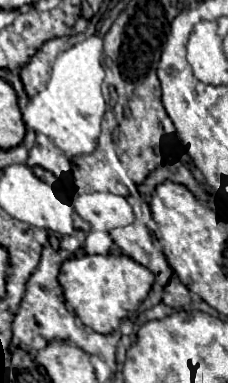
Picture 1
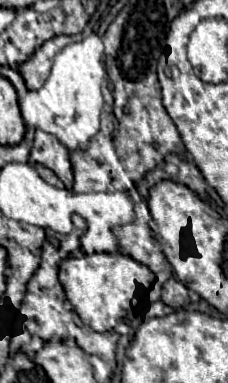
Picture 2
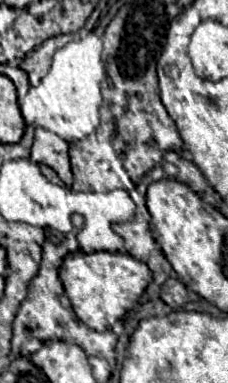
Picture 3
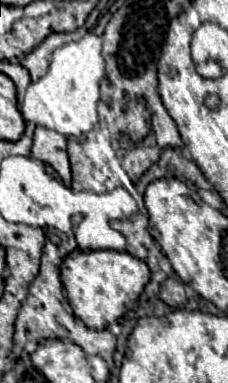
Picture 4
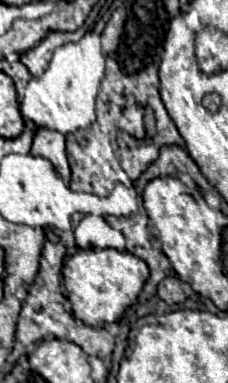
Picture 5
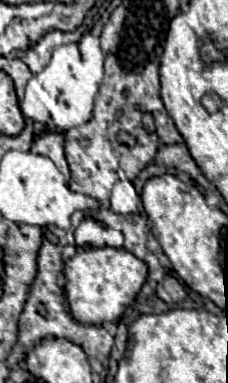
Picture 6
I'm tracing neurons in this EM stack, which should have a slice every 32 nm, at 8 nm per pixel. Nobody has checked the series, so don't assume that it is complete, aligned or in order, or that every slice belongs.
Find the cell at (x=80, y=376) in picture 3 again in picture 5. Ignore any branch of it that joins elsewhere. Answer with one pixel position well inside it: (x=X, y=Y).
(x=65, y=366)

